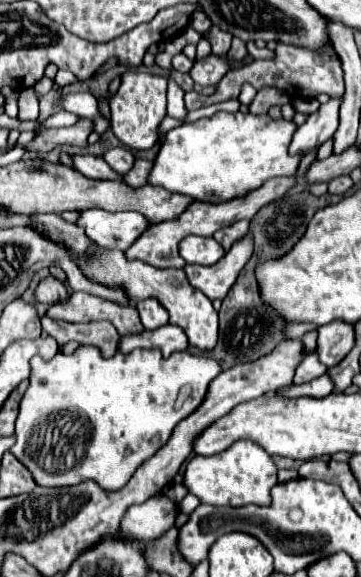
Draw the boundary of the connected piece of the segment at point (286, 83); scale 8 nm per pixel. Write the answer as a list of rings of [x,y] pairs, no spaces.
[[[279,42],[275,48],[273,60],[255,60],[253,64],[243,66],[239,70],[229,70],[219,80],[213,94],[205,96],[205,94],[197,94],[197,92],[185,92],[185,106],[191,112],[201,106],[225,102],[225,100],[237,100],[243,84],[251,84],[255,90],[261,90],[265,86],[273,86],[273,88],[279,88],[295,98],[315,98],[319,94],[329,94],[331,98],[341,98],[345,92],[341,62],[329,46],[325,46],[325,50],[321,50],[321,52],[309,52],[305,48],[297,48],[297,46],[289,46],[289,44]]]

